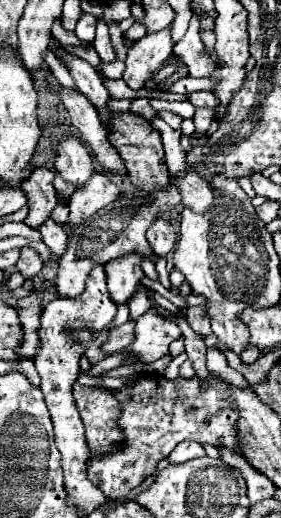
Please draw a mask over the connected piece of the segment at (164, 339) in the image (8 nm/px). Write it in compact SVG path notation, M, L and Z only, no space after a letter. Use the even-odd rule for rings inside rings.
M150 309L142 317L138 317L136 337L126 347L126 351L130 351L134 357L124 361L122 365L158 361L168 353L168 345L180 337L182 333L172 319L160 315L156 309Z

